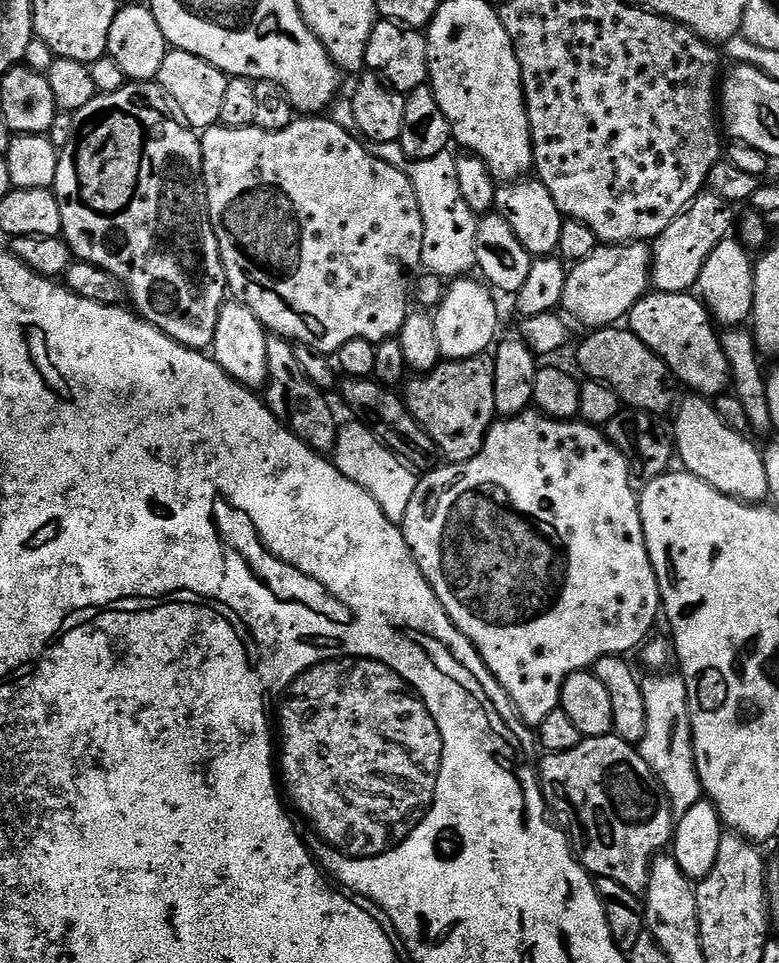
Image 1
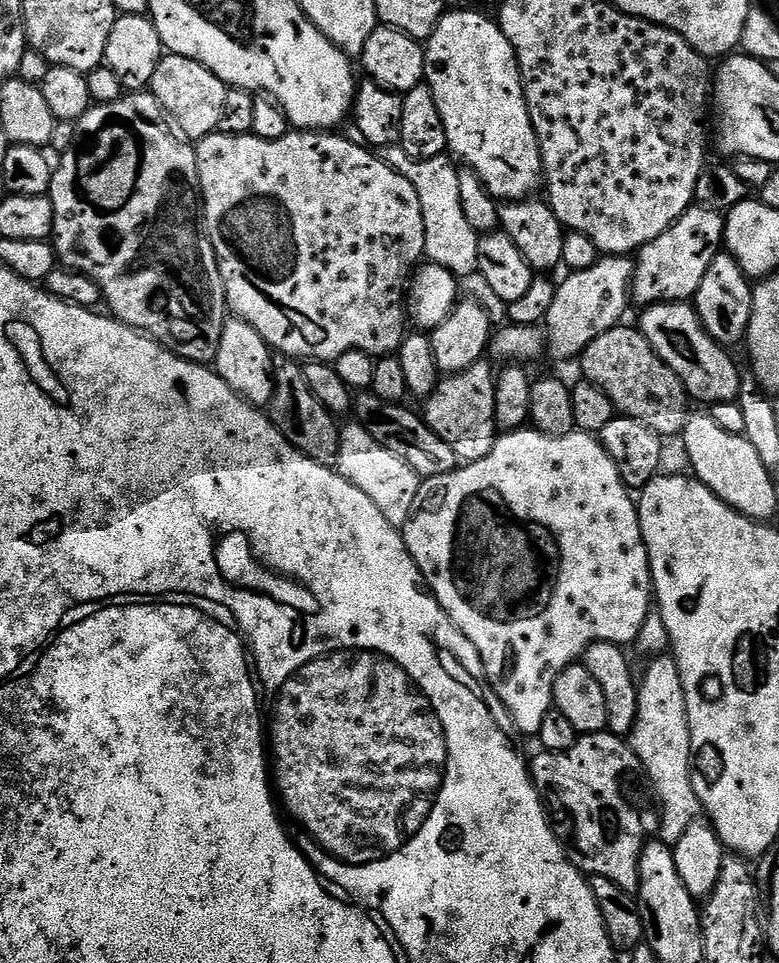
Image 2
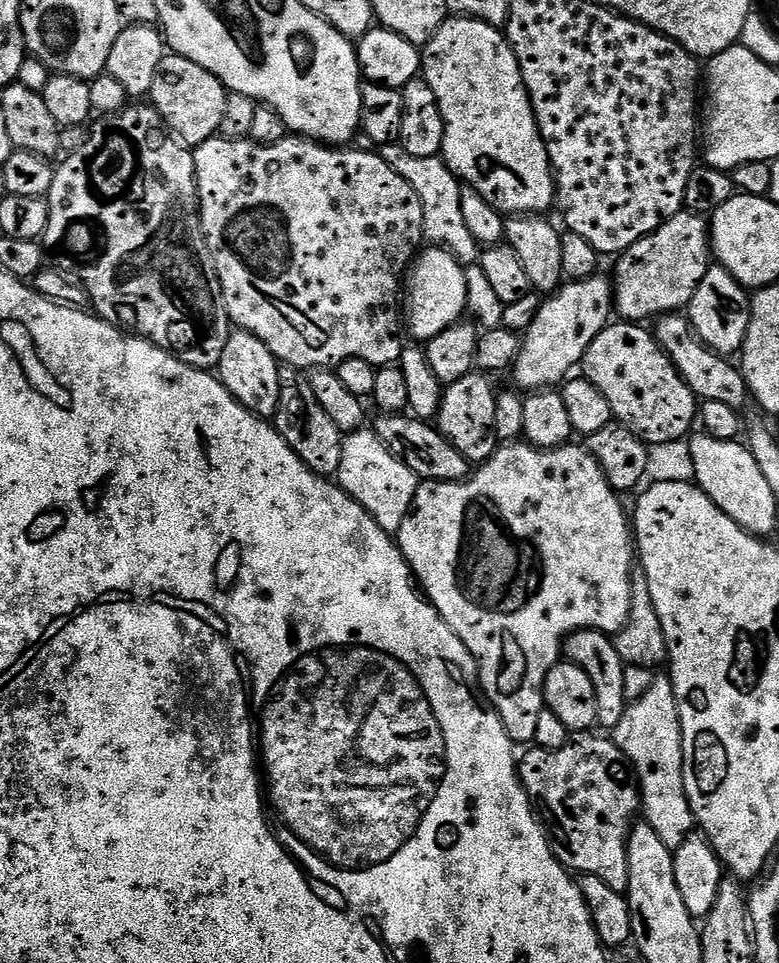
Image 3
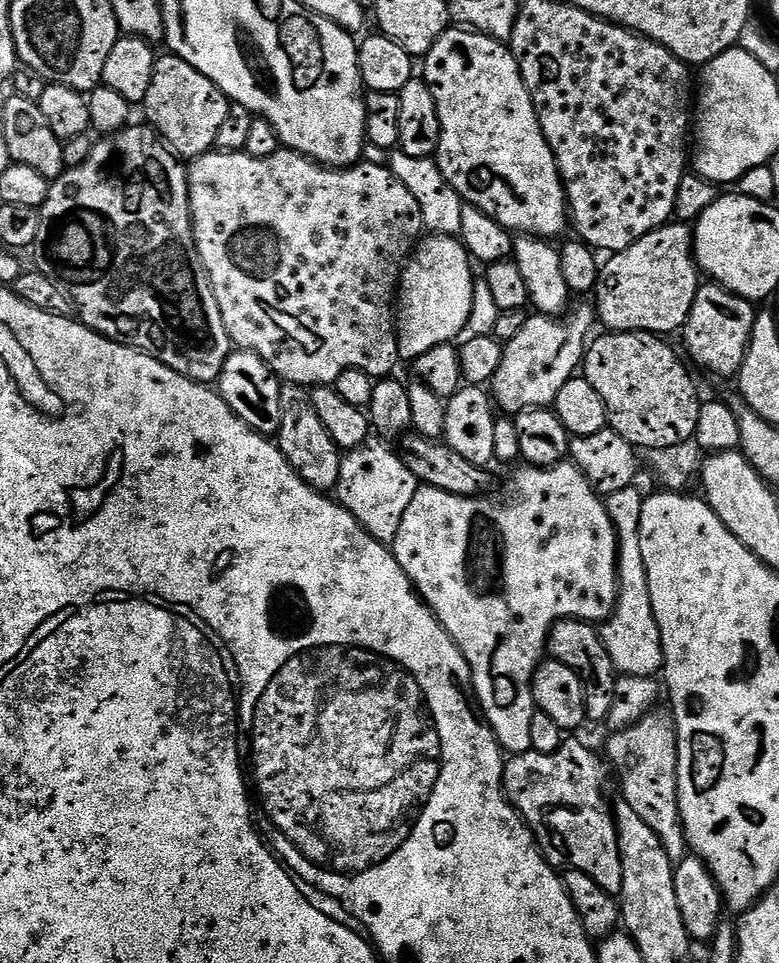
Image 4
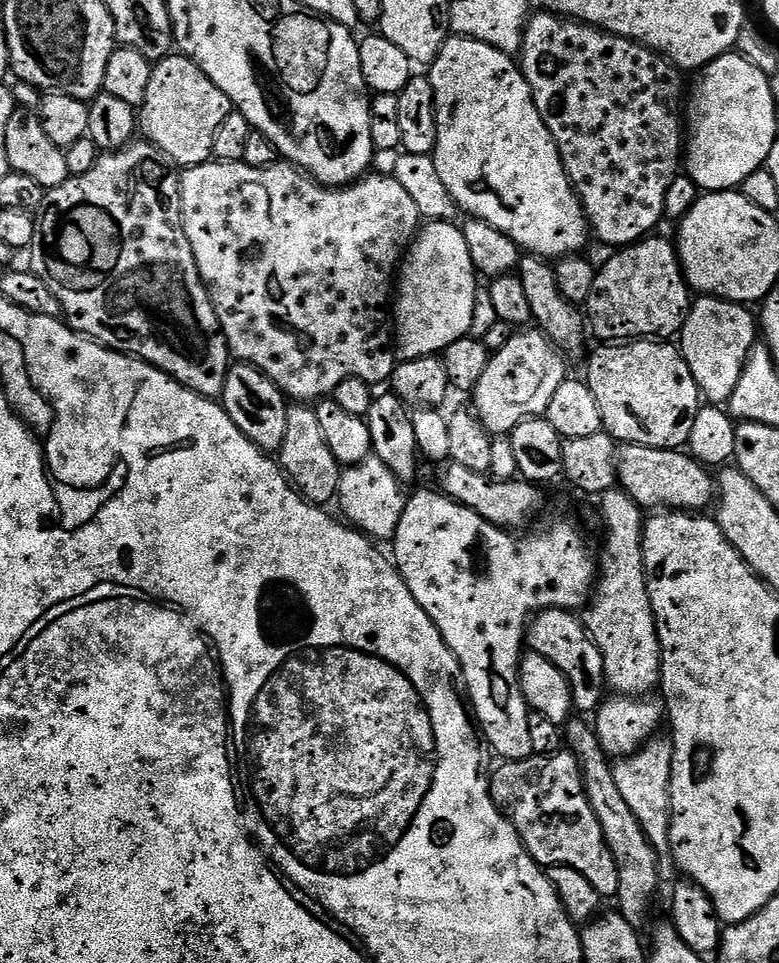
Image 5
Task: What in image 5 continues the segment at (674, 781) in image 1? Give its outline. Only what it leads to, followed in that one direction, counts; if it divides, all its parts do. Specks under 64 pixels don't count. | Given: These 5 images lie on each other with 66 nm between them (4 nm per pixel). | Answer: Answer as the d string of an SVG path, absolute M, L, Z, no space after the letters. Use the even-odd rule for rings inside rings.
M660 739L648 740L633 756L617 759L612 764L612 773L614 783L618 786L618 791L622 793L622 799L630 805L634 818L638 818L638 826L642 826L642 834L646 834L657 856L667 858L667 856L671 857L674 852L674 846L670 842L670 818L672 817L670 778L674 750L671 739Z

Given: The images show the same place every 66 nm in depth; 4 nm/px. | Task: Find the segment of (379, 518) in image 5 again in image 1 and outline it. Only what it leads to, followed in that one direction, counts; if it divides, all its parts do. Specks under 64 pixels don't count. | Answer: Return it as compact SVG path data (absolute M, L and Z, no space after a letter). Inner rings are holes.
M349 420L337 429L335 450L332 461L340 473L357 482L378 502L386 518L396 523L403 523L406 508L417 489L417 473L401 457L393 454L389 448L363 423Z

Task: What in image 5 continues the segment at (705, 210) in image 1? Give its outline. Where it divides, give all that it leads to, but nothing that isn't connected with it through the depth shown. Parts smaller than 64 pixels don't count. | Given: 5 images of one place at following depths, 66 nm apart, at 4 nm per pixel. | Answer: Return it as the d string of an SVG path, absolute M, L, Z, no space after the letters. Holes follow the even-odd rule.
M652 234L647 238L629 244L611 253L613 256L603 265L597 267L594 278L594 291L586 305L586 316L590 328L596 331L600 342L631 342L645 338L672 338L679 333L688 309L694 299L688 281L684 278L684 269L680 267L680 254L671 239L663 240L660 234Z

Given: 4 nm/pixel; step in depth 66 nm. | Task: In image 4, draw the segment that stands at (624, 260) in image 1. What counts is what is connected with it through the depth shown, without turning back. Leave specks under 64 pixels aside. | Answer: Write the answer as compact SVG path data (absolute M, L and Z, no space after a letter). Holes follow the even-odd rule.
M591 303L575 308L567 313L566 318L529 315L526 326L518 330L513 340L504 344L502 362L490 382L490 395L501 413L515 414L525 412L527 408L555 405L558 390L577 375L586 345L593 335L592 323L595 325L598 317Z

